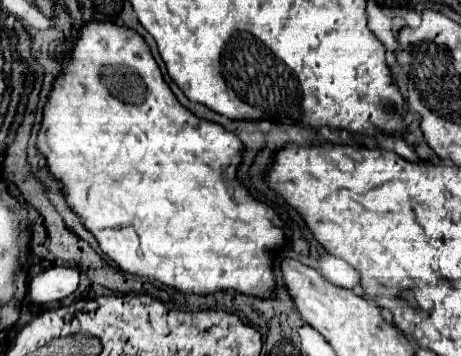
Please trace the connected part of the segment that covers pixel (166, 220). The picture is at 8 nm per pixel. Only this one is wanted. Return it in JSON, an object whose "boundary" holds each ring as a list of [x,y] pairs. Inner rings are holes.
{"boundary":[[[86,22],[80,26],[76,40],[72,42],[70,50],[64,50],[60,56],[60,68],[62,72],[52,84],[52,90],[48,94],[48,102],[44,106],[42,114],[42,124],[38,130],[38,140],[36,140],[36,150],[46,158],[46,166],[56,182],[62,184],[62,194],[68,204],[68,208],[80,216],[82,224],[92,232],[92,236],[98,240],[98,246],[102,252],[118,264],[120,270],[144,276],[148,280],[158,280],[162,284],[174,286],[182,292],[194,292],[194,294],[210,294],[226,288],[236,288],[242,294],[250,296],[270,296],[274,288],[274,276],[272,276],[272,262],[266,256],[268,250],[276,250],[284,246],[286,236],[284,228],[280,226],[278,214],[266,206],[256,202],[254,198],[248,196],[248,192],[240,186],[232,186],[236,166],[240,164],[240,154],[244,150],[242,142],[228,130],[224,130],[216,122],[208,122],[192,114],[188,108],[184,108],[170,86],[164,82],[162,72],[146,44],[146,40],[130,28],[108,24],[108,22]]]}

